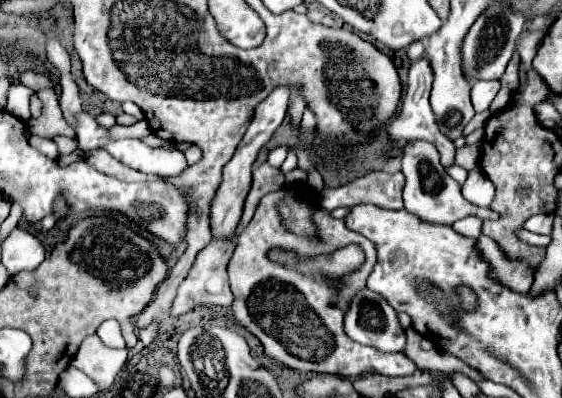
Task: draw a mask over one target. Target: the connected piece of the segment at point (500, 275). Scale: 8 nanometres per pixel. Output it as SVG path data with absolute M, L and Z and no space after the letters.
M480 236L476 240L476 250L480 258L490 264L488 276L494 278L494 282L500 282L502 286L506 284L514 292L520 292L520 294L528 292L534 280L532 268L526 262L512 262L498 248L500 246L496 246L496 242L492 242L492 238L488 236Z

